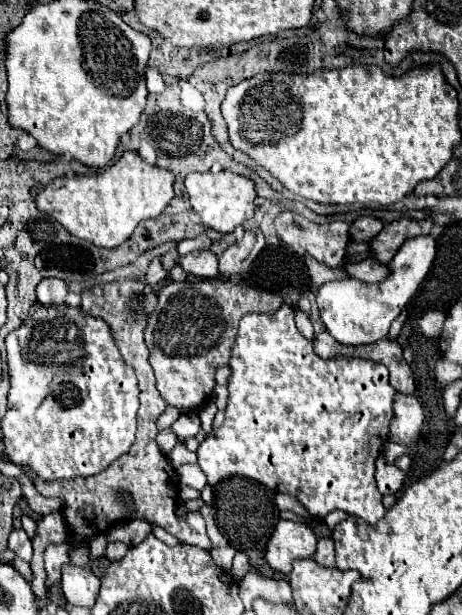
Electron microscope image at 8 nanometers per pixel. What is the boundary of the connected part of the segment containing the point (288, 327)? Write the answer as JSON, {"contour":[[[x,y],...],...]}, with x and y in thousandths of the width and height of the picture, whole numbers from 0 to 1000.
{"contour":[[[621,494],[587,511],[535,511],[522,517],[496,595],[504,608],[487,686],[448,706],[426,728],[431,758],[452,787],[465,790],[500,774],[543,777],[582,797],[643,810],[677,842],[703,842],[721,829],[742,829],[812,855],[833,839],[807,777],[812,745],[825,738],[833,715],[842,715],[846,660],[859,641],[842,624],[842,602],[786,582],[690,582],[673,556],[647,543],[634,501]]]}

